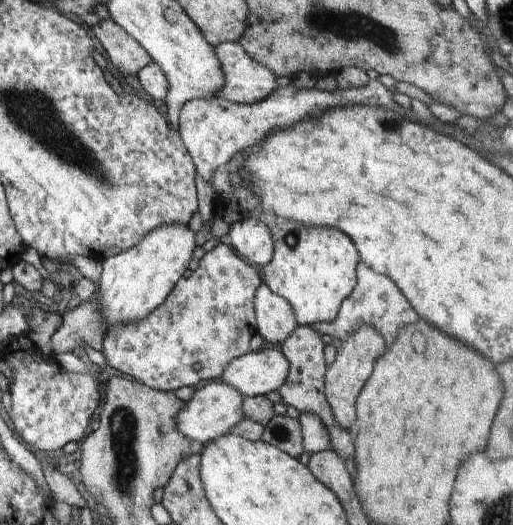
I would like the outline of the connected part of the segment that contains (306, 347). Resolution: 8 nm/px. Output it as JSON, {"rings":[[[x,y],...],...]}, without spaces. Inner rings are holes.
{"rings":[[[298,326],[277,348],[284,354],[289,363],[289,374],[285,382],[277,389],[282,402],[295,407],[300,413],[315,413],[326,426],[332,442],[332,447],[342,459],[354,461],[353,431],[345,430],[332,415],[330,404],[325,396],[325,375],[327,363],[324,357],[321,334],[311,326]]]}

